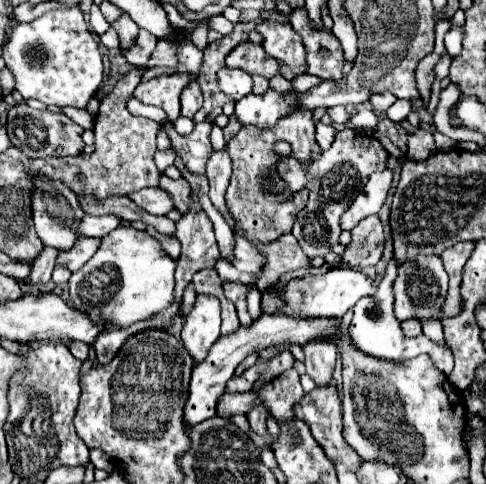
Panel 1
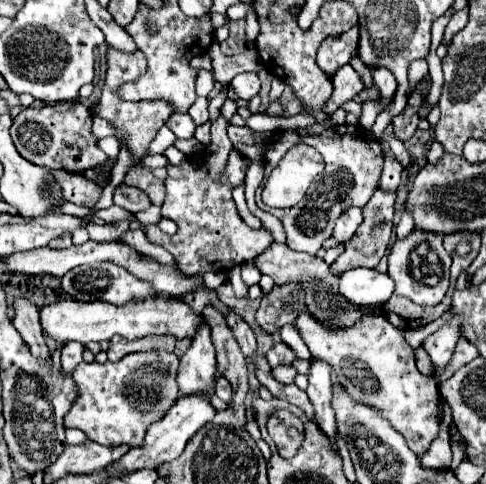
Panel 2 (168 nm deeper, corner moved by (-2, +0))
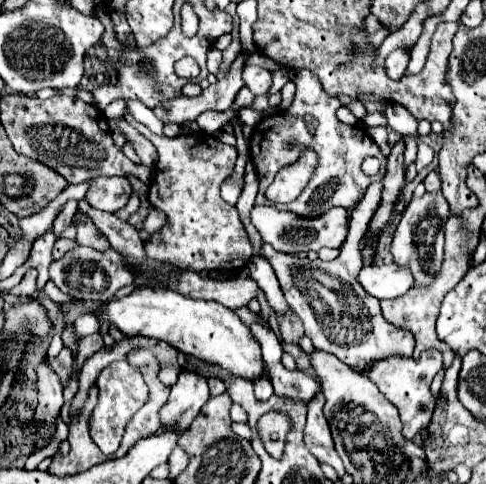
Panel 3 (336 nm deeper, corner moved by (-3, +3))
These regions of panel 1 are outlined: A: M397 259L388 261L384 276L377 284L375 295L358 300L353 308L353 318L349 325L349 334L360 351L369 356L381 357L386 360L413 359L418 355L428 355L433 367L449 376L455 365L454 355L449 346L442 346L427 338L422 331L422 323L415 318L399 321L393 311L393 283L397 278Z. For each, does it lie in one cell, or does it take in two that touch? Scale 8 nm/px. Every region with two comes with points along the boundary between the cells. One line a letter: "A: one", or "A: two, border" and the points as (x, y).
A: two, border (400, 321), (399, 327), (406, 336), (422, 334)

